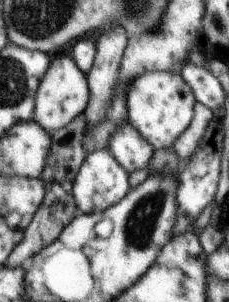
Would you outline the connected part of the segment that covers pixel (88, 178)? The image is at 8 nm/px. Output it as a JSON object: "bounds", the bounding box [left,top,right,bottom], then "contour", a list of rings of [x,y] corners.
{"bounds":[72,150,131,214],"contour":[[[96,150],[86,154],[85,160],[72,182],[72,194],[79,213],[91,214],[119,204],[131,190],[129,173],[115,160],[109,150]]]}

